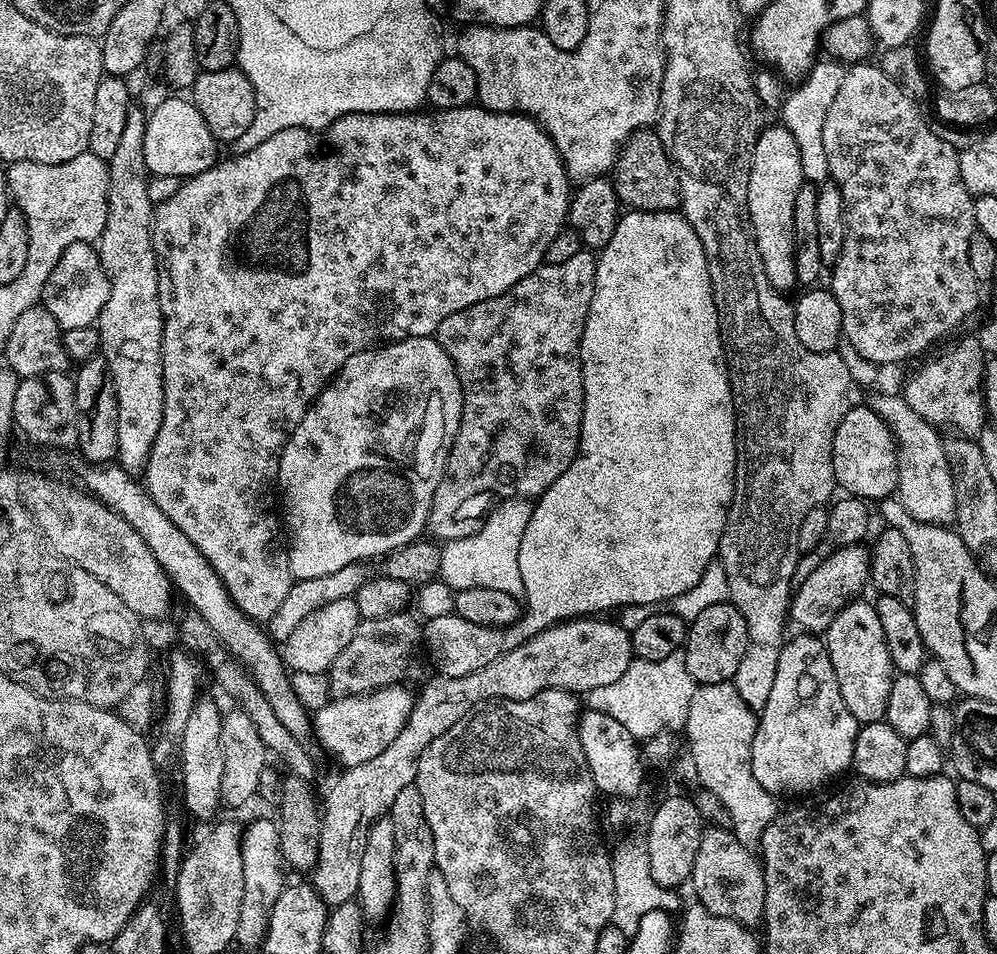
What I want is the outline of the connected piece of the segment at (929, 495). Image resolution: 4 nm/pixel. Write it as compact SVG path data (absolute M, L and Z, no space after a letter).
M876 394L868 400L868 406L874 410L890 430L896 440L898 458L898 482L895 495L906 506L906 510L915 520L927 524L951 525L956 518L956 491L954 474L944 449L945 437L935 424L926 422L922 414L911 409L903 395Z

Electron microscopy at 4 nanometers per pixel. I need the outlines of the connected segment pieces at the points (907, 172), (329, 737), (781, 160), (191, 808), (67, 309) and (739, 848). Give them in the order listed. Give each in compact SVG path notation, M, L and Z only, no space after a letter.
M861 62L851 65L845 71L842 87L838 89L838 94L830 105L830 111L826 113L826 122L822 126L826 162L830 162L828 174L831 181L842 190L846 218L846 238L842 242L842 254L830 268L832 272L830 291L834 294L834 298L838 298L838 306L842 306L843 339L850 346L854 346L854 350L858 350L862 358L878 366L900 364L903 360L926 351L931 344L938 343L947 332L954 331L975 310L976 303L980 300L981 285L976 279L974 270L970 270L970 238L977 232L974 222L976 201L972 193L966 190L966 182L962 182L960 152L935 134L933 125L920 113L920 108L915 103L917 101L905 91L903 85L891 80L879 66L872 62Z
M394 684L360 696L329 700L326 706L322 706L322 710L312 716L314 740L340 763L341 769L370 762L370 758L374 758L374 754L382 754L382 750L386 750L386 746L398 738L398 730L406 726L406 718L410 718L414 703L413 693L410 694L407 690L407 687Z
M776 122L773 128L765 127L760 133L760 137L756 139L756 145L752 151L752 161L750 162L750 178L748 179L748 213L752 216L752 229L754 230L754 238L758 242L758 254L762 254L762 266L766 266L766 276L770 278L770 282L780 292L785 294L791 293L792 287L797 287L796 278L796 235L794 234L794 198L798 198L798 190L805 183L802 174L802 154L798 152L798 142L794 140L794 134L784 127L783 123Z
M197 699L194 710L186 720L186 730L180 739L178 764L180 760L180 780L184 783L184 804L192 816L211 821L219 808L222 808L220 787L222 769L226 767L226 754L222 754L222 722L225 713L212 700Z
M82 242L66 246L62 258L58 258L58 266L50 270L42 297L43 308L54 314L61 329L93 327L99 321L102 306L106 306L106 298L110 298L110 282L100 261L99 251L92 244Z
M705 827L702 842L698 842L698 854L694 858L690 885L696 891L695 899L707 912L722 918L730 918L745 926L756 926L764 918L764 869L757 853L742 846L731 827Z

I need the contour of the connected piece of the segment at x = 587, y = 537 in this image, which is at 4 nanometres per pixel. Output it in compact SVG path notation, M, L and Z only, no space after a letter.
M625 211L614 230L614 238L610 238L605 248L599 249L592 310L586 318L580 343L580 368L584 372L584 413L580 427L580 450L568 469L532 504L530 522L526 522L522 546L518 546L524 587L522 604L526 611L521 619L505 628L474 626L474 622L466 622L466 618L458 618L455 614L424 620L423 651L427 659L432 659L439 675L462 678L466 674L474 674L474 670L490 666L494 658L502 658L502 654L514 650L523 640L537 636L552 624L608 614L611 613L608 612L611 608L619 610L631 604L660 606L663 605L660 604L663 600L671 602L690 590L702 578L706 568L717 559L728 508L732 505L732 495L736 489L736 403L732 397L728 357L724 355L724 337L720 334L720 319L714 302L704 247L698 234L694 234L690 222L679 211Z

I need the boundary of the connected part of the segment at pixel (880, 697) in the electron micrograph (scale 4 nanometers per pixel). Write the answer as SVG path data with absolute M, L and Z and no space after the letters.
M864 598L849 602L838 614L838 618L830 622L822 639L828 648L846 710L850 710L850 714L854 714L862 726L881 723L886 714L886 702L890 702L894 669L890 650L886 650L886 638L882 634L882 622L878 622L875 603L868 601L867 604Z

